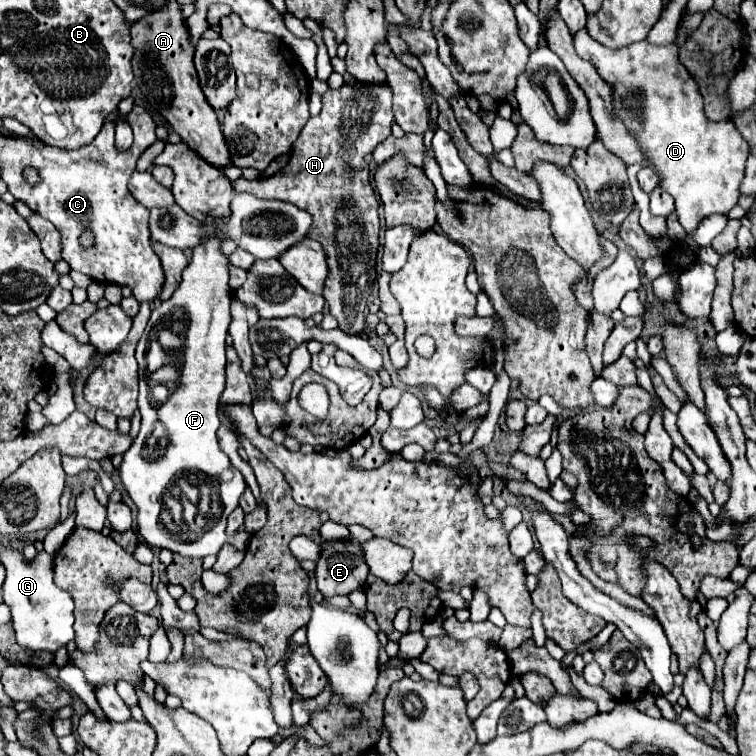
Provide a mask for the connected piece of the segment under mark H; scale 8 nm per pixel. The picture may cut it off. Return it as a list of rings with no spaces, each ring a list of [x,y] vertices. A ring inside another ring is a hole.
[[[350,82],[340,90],[328,90],[322,96],[322,110],[310,118],[302,134],[294,142],[288,166],[260,180],[236,180],[234,190],[250,192],[258,198],[280,198],[310,210],[314,224],[310,238],[320,240],[328,254],[330,274],[326,278],[324,298],[330,314],[338,320],[338,328],[352,336],[366,330],[364,310],[376,282],[378,254],[378,202],[370,186],[370,170],[364,160],[378,142],[390,136],[392,126],[390,104],[370,104],[370,84]]]

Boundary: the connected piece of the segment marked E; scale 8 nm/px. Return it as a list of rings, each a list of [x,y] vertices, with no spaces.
[[[322,540],[320,558],[316,562],[316,582],[324,598],[334,594],[350,594],[364,586],[368,566],[362,558],[362,544],[350,540]]]

